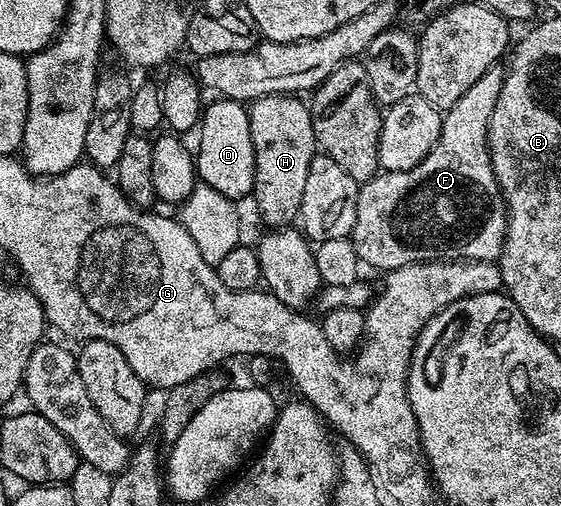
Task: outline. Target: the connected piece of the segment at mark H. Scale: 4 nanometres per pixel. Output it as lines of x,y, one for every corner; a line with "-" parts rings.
269,94
249,103
250,131
254,149
252,201
270,228
286,228
302,213
304,183
316,153
310,107
293,94

